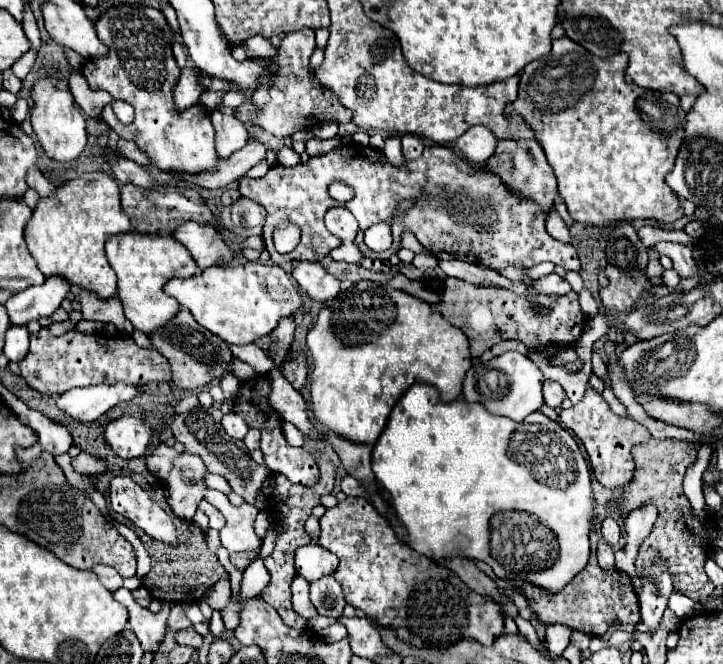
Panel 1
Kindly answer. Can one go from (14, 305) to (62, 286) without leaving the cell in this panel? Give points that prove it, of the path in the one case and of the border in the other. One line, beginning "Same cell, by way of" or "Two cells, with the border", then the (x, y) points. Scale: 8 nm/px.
Same cell, by way of (29, 295)

